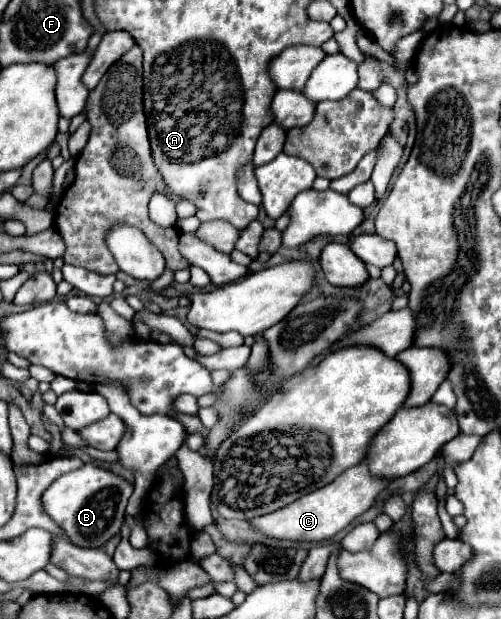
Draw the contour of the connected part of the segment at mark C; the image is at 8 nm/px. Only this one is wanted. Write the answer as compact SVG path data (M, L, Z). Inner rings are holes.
M362 460L354 468L344 470L336 480L326 484L324 488L306 494L304 498L298 498L284 510L276 510L272 514L254 518L250 524L272 536L272 538L286 538L296 542L322 542L336 536L340 530L344 530L356 516L364 514L376 500L376 496L390 484L386 478L376 478L368 470L368 462Z

